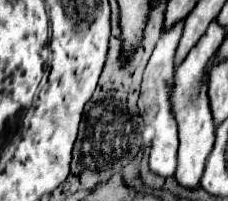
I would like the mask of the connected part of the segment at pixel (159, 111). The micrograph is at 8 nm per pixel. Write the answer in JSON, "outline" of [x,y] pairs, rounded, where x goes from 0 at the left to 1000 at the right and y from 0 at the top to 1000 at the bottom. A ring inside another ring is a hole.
{"outline":[[[776,104],[776,124],[759,124],[759,144],[732,144],[706,194],[680,224],[680,254],[654,294],[654,323],[627,363],[627,413],[618,413],[618,483],[610,483],[610,552],[636,592],[645,622],[680,632],[680,692],[662,711],[662,761],[654,761],[654,831],[662,851],[741,881],[768,861],[776,841],[776,632],[768,632],[768,592],[750,562],[750,522],[741,522],[741,463],[724,433],[724,403],[759,373],[759,264],[776,254],[776,204],[794,194],[794,104]]]}

